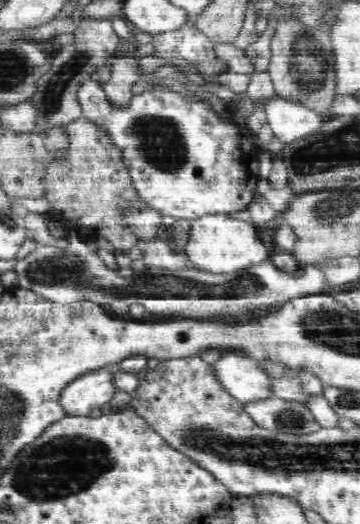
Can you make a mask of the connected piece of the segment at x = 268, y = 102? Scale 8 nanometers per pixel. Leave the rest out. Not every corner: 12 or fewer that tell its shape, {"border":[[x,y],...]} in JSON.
{"border":[[280,96],[263,99],[275,138],[317,134],[318,112]]}

